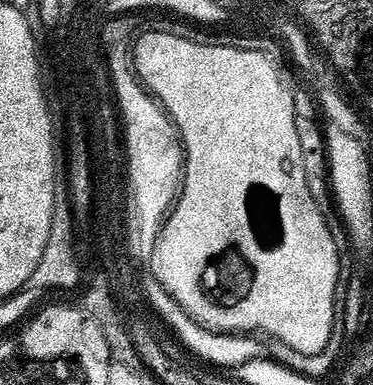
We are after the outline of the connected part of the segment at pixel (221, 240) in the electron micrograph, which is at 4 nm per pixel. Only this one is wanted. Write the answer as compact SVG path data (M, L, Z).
M158 32L154 37L145 37L142 45L138 45L138 69L142 69L142 77L146 77L146 81L150 81L150 85L154 85L154 89L158 89L158 93L162 93L162 101L166 101L166 105L170 105L170 113L174 113L174 117L178 117L178 125L182 125L182 129L178 132L181 138L181 146L184 150L184 176L180 182L180 192L177 194L176 200L173 202L172 208L169 210L168 216L161 222L158 229L158 237L152 242L150 276L154 277L164 287L164 291L168 291L168 295L172 295L172 299L176 299L176 303L185 311L190 318L196 323L203 325L205 329L211 333L233 333L235 335L250 335L257 331L259 334L272 337L275 341L282 341L284 345L295 348L296 351L304 353L318 353L324 350L325 344L328 343L328 335L332 335L333 315L333 292L336 288L336 279L338 275L338 253L340 250L339 242L334 240L332 231L326 222L327 217L320 211L320 207L312 199L312 191L308 191L308 179L304 179L304 159L300 159L300 138L296 135L296 110L294 110L294 97L286 90L286 85L282 82L282 77L278 74L278 69L269 61L267 54L260 50L238 49L236 46L222 46L206 44L202 39L192 39L182 37L181 32L168 34Z

